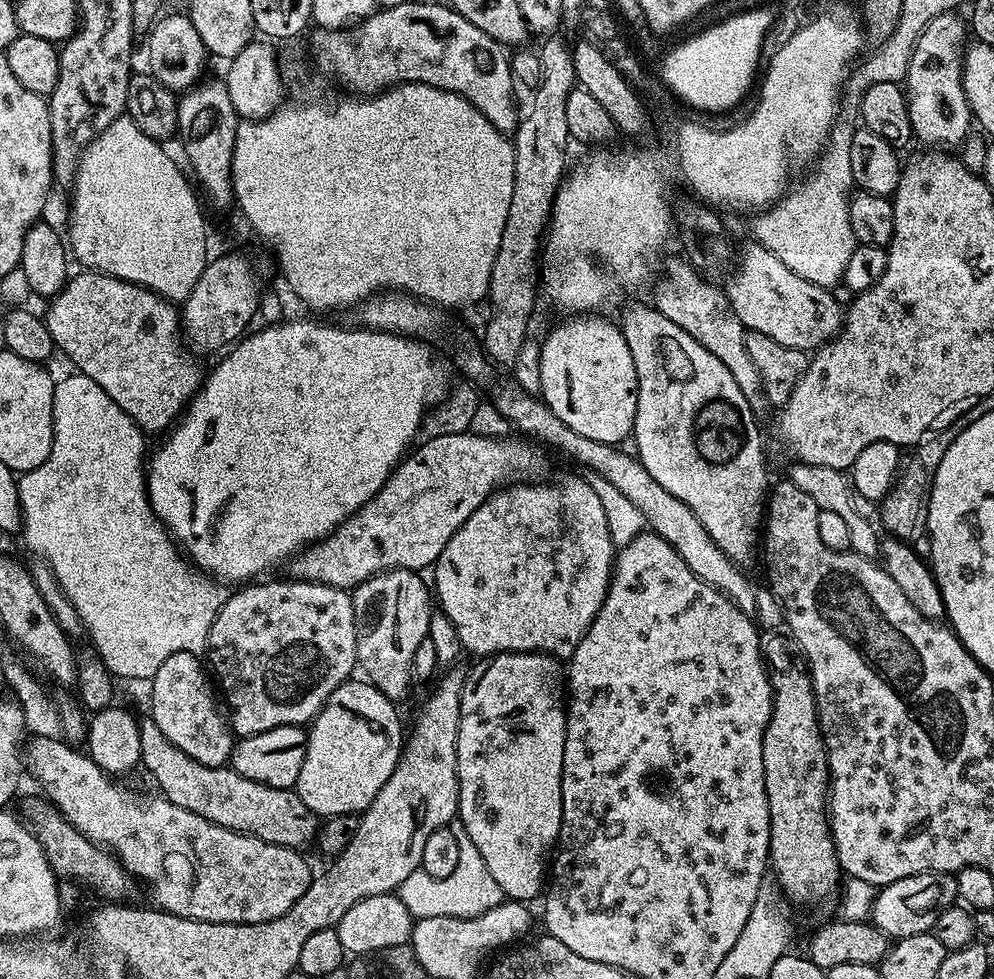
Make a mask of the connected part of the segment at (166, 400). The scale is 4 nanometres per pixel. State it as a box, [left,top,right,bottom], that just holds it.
[43,270,202,433]

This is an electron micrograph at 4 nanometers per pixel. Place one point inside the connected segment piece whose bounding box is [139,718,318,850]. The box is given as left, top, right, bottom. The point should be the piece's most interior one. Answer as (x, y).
(277, 815)

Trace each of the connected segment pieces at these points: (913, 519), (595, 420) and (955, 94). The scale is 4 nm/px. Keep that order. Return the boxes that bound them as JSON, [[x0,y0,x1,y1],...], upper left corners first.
[[879,430,956,542],[538,314,638,446],[903,11,974,150]]

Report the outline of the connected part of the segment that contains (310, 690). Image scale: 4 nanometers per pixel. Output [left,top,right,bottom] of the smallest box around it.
[206,579,358,738]

